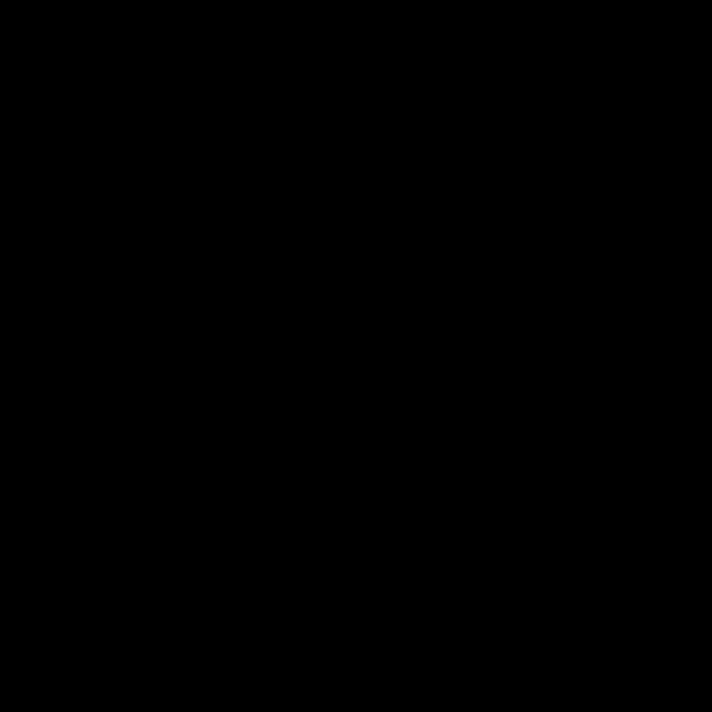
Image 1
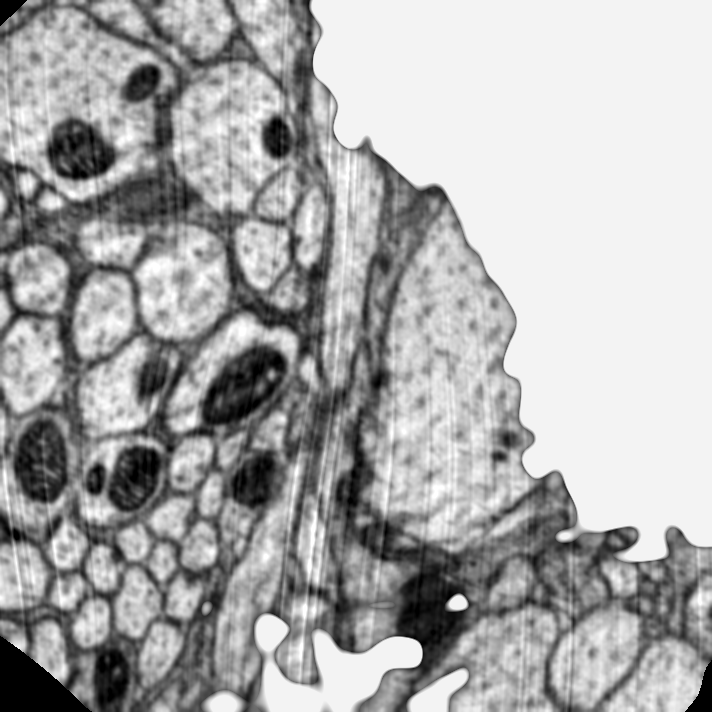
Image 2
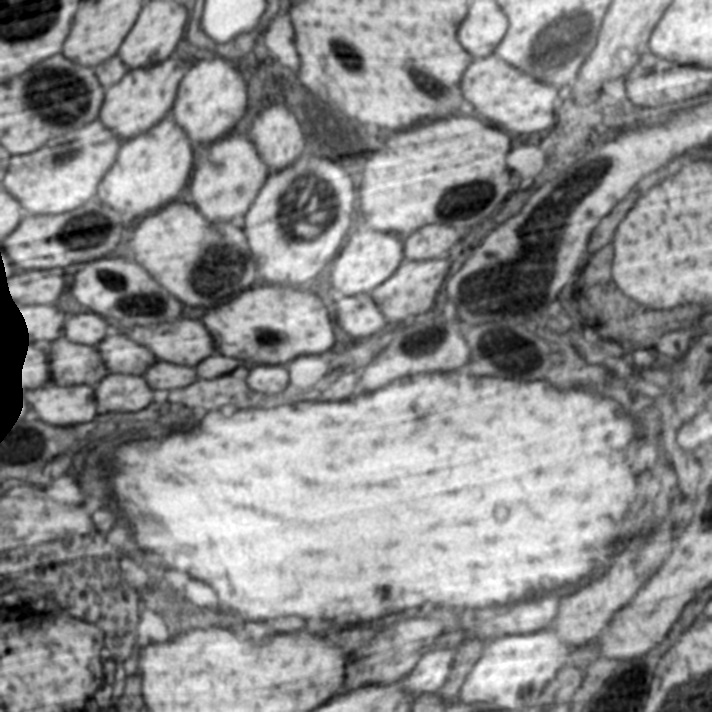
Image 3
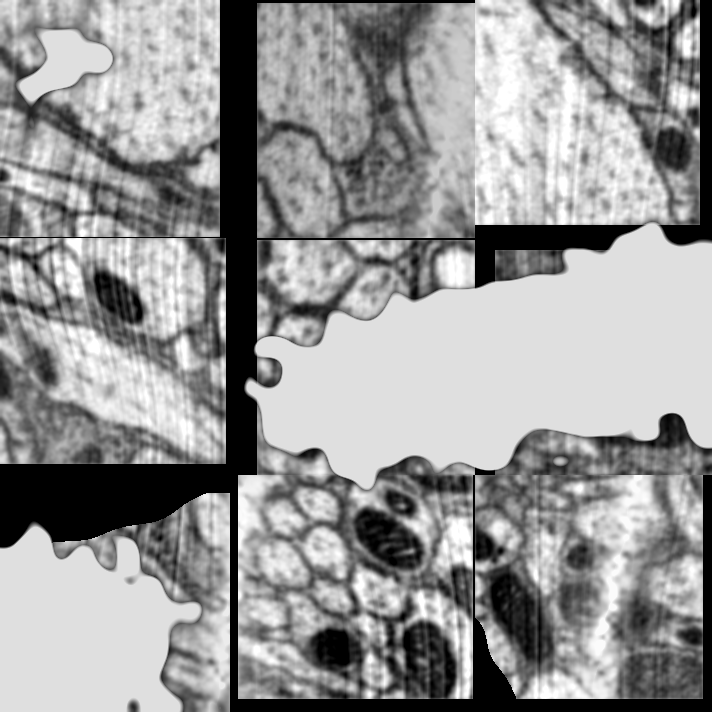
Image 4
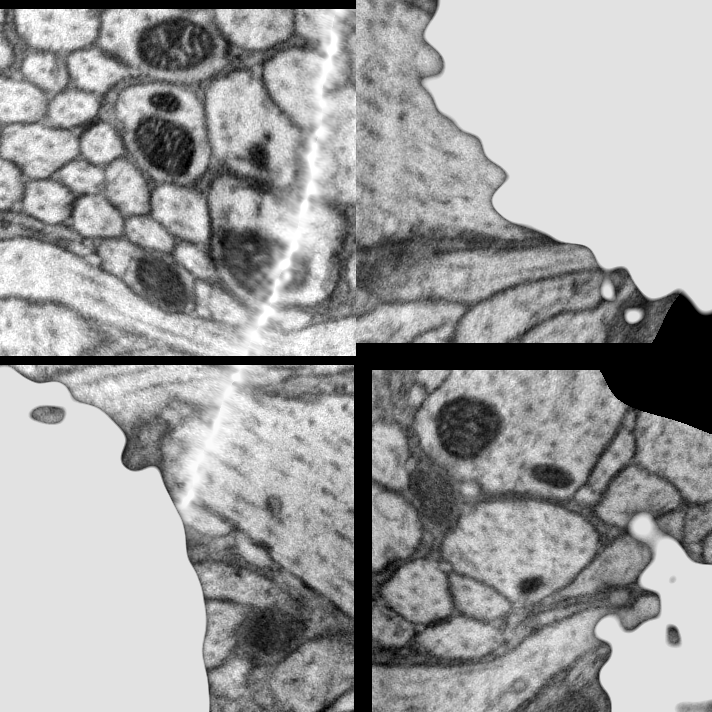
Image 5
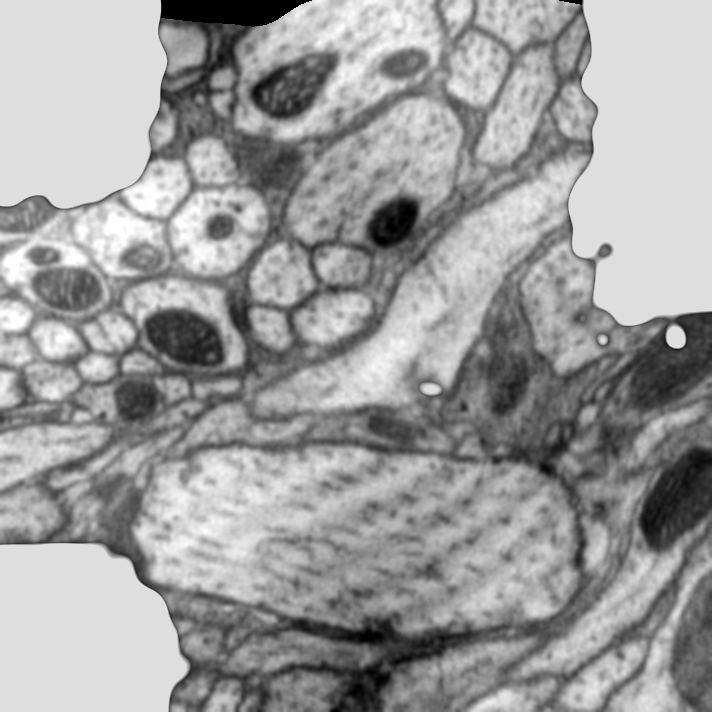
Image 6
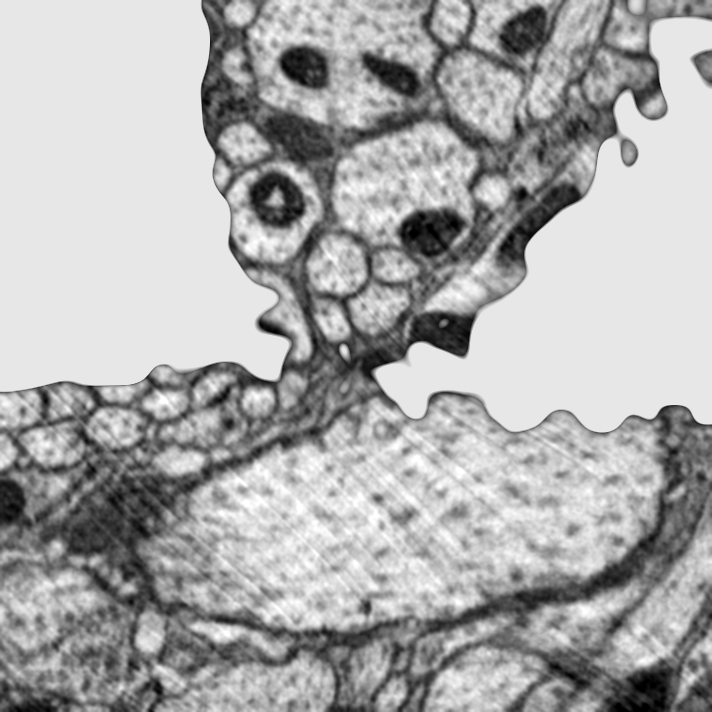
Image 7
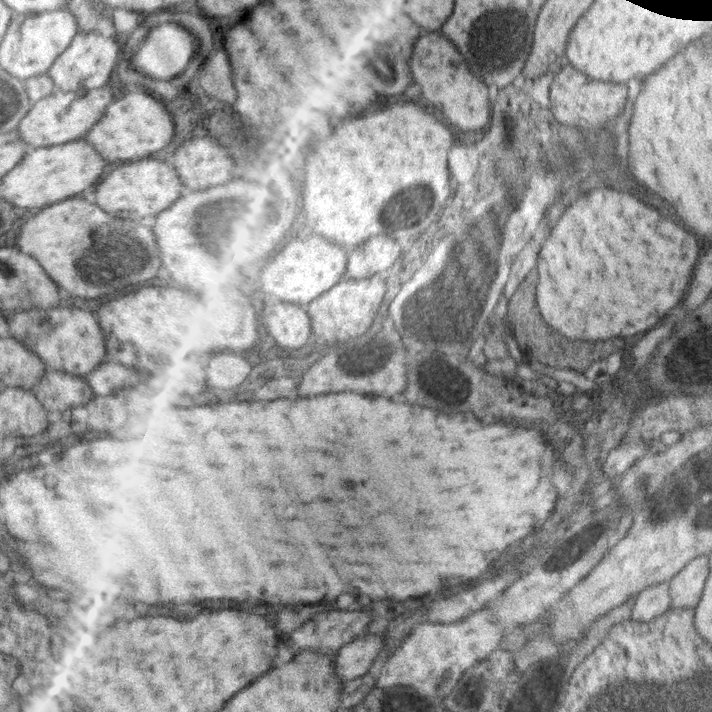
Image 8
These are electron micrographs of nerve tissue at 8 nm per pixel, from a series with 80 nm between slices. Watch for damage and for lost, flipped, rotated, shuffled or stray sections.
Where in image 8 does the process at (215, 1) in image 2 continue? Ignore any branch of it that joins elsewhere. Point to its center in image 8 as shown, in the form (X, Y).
(444, 78)

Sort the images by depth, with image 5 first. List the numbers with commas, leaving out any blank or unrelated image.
5, 2, 6, 4, 7, 3, 8

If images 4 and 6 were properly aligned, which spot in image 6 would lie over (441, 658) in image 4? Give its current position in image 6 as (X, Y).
(185, 330)

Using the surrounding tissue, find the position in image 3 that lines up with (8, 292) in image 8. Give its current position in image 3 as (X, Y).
(118, 303)

